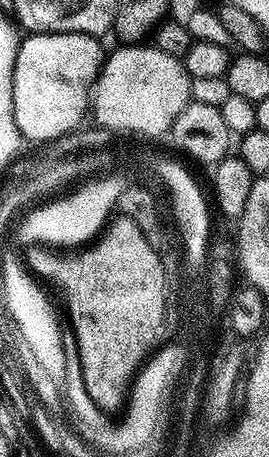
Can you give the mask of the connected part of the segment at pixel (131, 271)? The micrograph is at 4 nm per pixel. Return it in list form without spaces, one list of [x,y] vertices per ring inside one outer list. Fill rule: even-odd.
[[[116,221],[116,225],[108,229],[108,237],[100,239],[100,245],[96,245],[92,253],[64,257],[55,248],[32,245],[23,250],[22,260],[41,282],[49,281],[64,296],[66,317],[76,317],[76,330],[80,332],[80,366],[82,379],[86,383],[86,395],[94,399],[101,413],[119,414],[129,398],[133,378],[148,360],[149,348],[160,330],[160,265],[156,265],[152,249],[144,245],[140,229],[136,229],[132,221]]]

